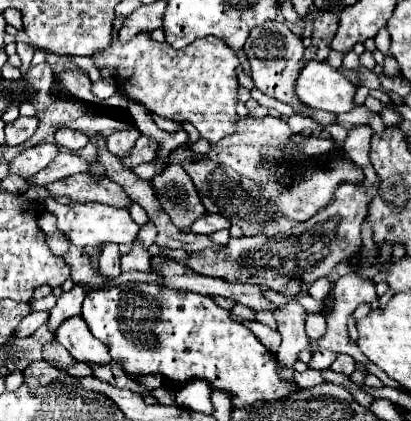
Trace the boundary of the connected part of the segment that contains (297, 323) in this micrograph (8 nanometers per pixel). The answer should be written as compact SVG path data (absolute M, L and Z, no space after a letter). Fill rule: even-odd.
M289 286L289 290L283 290L283 294L289 298L289 302L287 302L287 306L283 306L281 310L275 312L277 330L283 336L283 342L277 350L277 360L283 366L279 370L279 378L285 382L295 382L293 380L293 372L295 372L293 366L299 360L299 352L303 348L307 348L307 344L309 344L309 338L305 334L307 310L293 300L299 294L297 286Z

